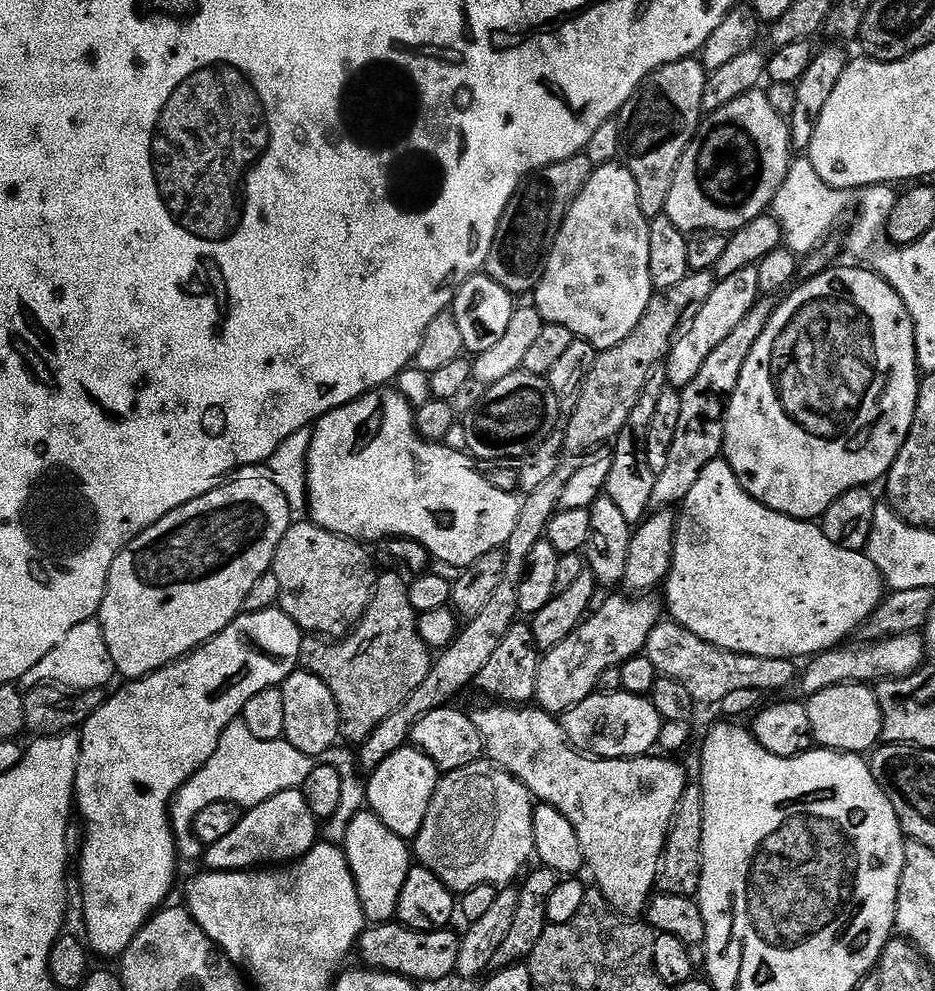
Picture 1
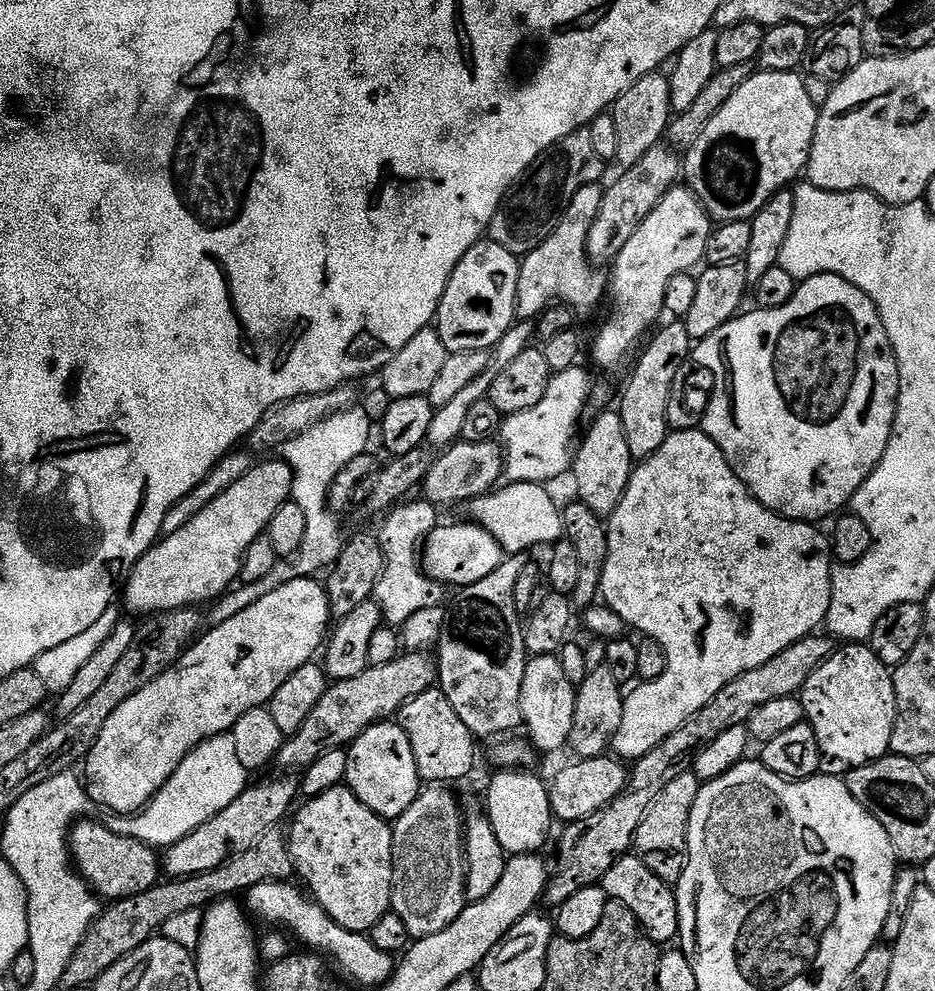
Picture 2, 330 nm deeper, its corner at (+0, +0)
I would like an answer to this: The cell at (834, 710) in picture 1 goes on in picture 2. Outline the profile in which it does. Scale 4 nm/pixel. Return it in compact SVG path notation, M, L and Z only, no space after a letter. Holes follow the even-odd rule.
M848 642L837 647L808 676L799 697L804 703L806 723L818 738L823 775L843 777L850 770L889 755L896 721L892 673L893 669L883 664L867 643Z

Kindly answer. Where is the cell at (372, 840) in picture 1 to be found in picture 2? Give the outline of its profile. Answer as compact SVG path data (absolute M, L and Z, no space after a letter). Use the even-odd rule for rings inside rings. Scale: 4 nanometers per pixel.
M347 786L331 788L322 794L305 799L299 807L295 809L294 815L291 817L292 829L287 829L286 837L289 848L290 858L293 860L295 875L304 879L303 887L310 893L311 899L322 906L322 910L326 910L326 914L332 919L333 924L342 926L351 932L371 933L374 922L378 922L378 918L382 918L382 914L386 914L392 906L392 824L382 819L378 814L374 814L374 810L370 810L364 803L353 794Z

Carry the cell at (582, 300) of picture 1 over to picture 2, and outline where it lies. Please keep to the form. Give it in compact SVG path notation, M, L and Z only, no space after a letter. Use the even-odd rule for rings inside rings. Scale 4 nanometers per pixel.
M587 183L579 188L550 238L523 257L516 295L516 320L535 321L553 302L566 304L583 316L596 309L603 296L605 299L609 277L603 269L590 264L587 257L588 231L598 214L598 206L602 206L603 197L604 188L599 183Z

